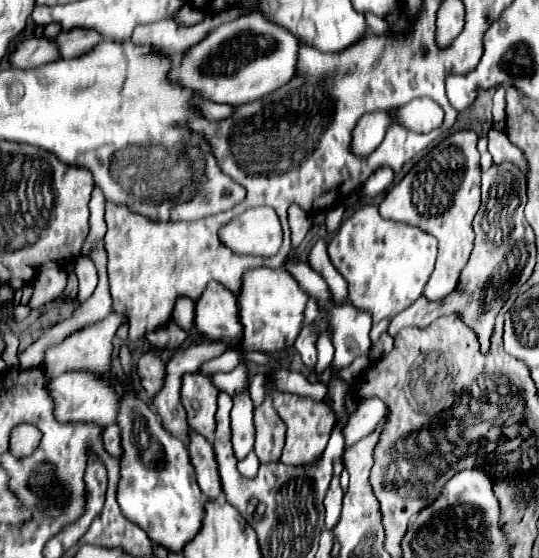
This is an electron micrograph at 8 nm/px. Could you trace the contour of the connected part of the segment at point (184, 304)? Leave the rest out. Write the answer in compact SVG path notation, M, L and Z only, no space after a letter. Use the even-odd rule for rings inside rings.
M180 296L176 300L176 306L174 306L174 312L172 312L172 320L184 328L184 330L190 330L194 328L192 320L194 320L194 300L186 298L186 296Z

